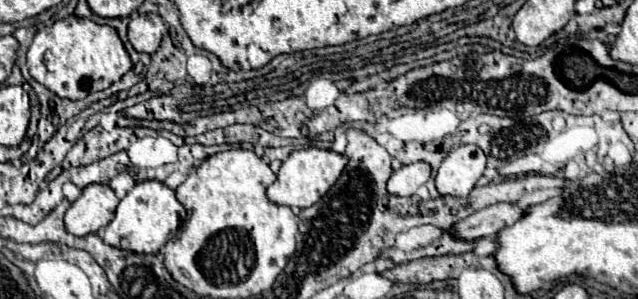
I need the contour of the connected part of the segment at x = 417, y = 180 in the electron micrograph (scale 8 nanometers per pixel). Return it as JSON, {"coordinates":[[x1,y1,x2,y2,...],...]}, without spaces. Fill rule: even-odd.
{"coordinates":[[415,162,401,166,387,180,387,192,393,196,413,196,421,184,429,180,431,166,427,162]]}

